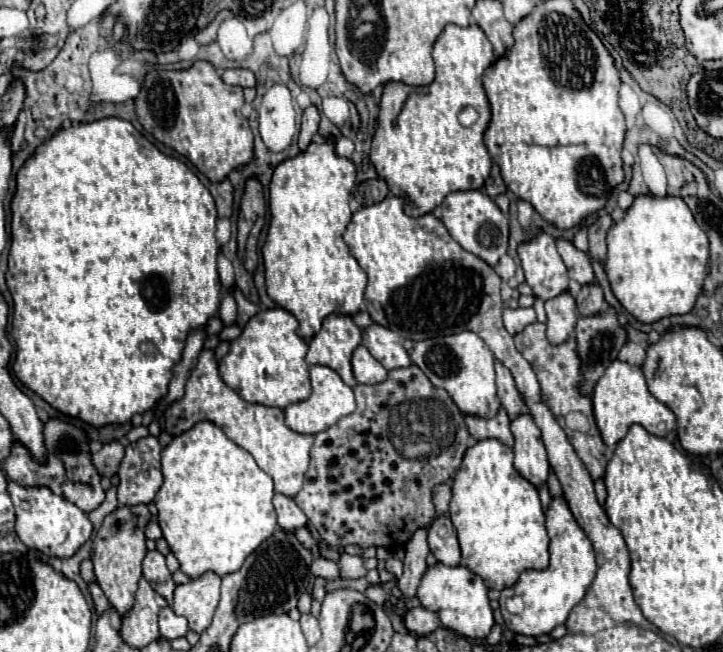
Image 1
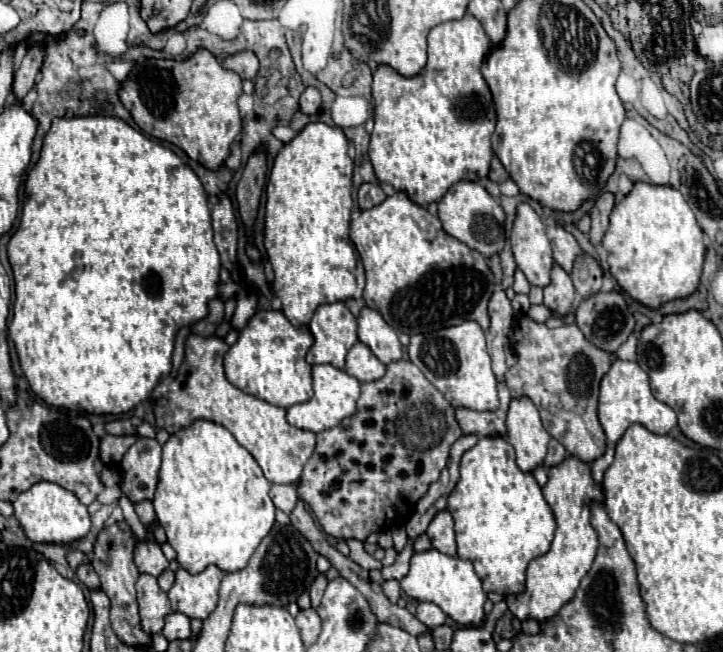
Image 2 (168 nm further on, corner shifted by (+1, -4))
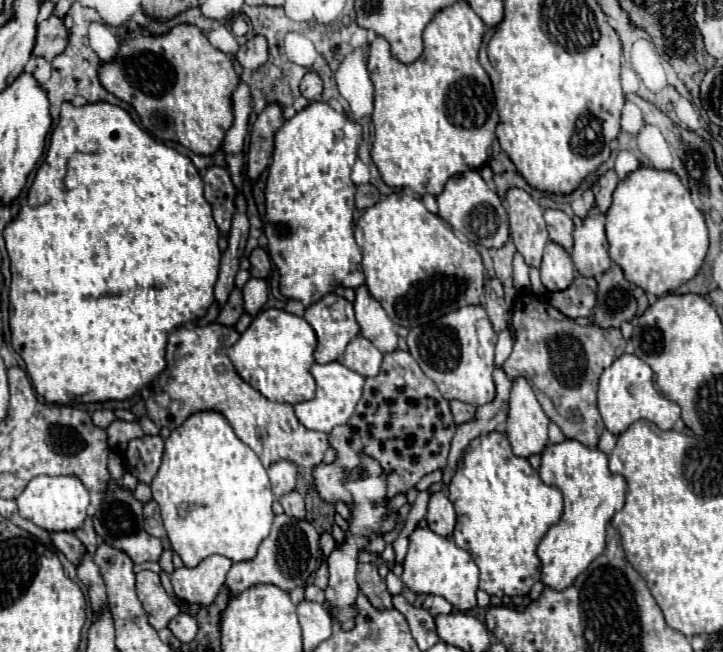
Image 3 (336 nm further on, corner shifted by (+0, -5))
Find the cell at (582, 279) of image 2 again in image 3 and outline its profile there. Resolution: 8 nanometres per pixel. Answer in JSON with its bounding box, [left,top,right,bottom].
[571,208,613,278]

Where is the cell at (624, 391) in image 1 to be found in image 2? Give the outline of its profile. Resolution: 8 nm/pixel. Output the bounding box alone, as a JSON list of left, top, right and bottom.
[598,359,678,443]

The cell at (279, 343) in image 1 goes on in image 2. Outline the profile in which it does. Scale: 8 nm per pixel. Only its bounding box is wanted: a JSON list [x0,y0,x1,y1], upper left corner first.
[224,311,314,409]

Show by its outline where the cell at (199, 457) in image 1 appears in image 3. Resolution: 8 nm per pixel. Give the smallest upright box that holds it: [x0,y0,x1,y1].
[151,412,273,566]

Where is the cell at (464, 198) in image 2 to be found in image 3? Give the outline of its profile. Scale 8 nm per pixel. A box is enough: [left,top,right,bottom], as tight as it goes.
[437,170,509,248]

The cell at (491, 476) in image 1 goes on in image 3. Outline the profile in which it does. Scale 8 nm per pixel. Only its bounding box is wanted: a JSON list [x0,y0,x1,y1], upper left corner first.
[449,432,563,596]

